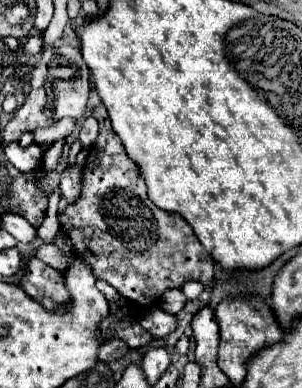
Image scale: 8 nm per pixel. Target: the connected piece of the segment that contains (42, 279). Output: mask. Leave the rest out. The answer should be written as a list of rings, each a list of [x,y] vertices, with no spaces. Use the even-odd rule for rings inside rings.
[[[37,258],[29,260],[19,286],[45,310],[57,310],[57,306],[65,306],[71,302],[71,294],[65,288],[63,274]]]

